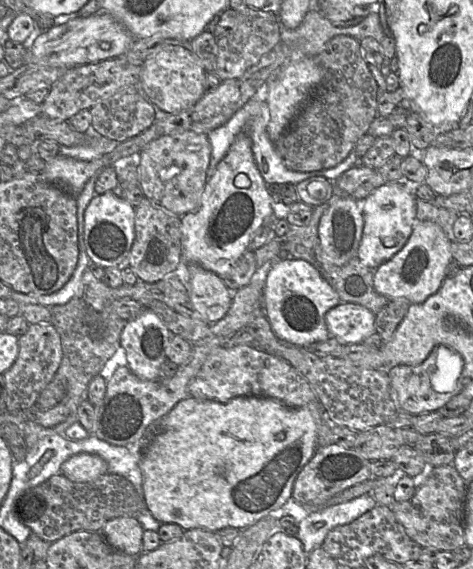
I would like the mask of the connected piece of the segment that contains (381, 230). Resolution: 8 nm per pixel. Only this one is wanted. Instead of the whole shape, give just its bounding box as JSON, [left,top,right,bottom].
[358,183,416,270]

